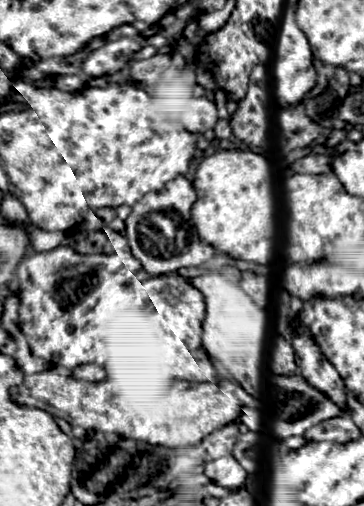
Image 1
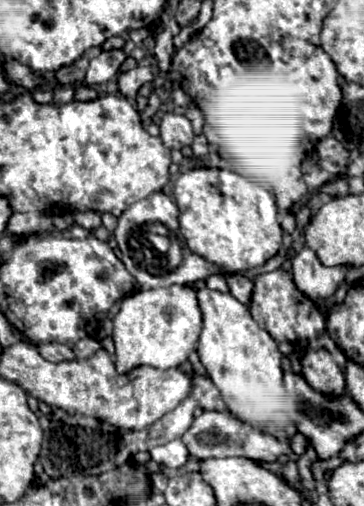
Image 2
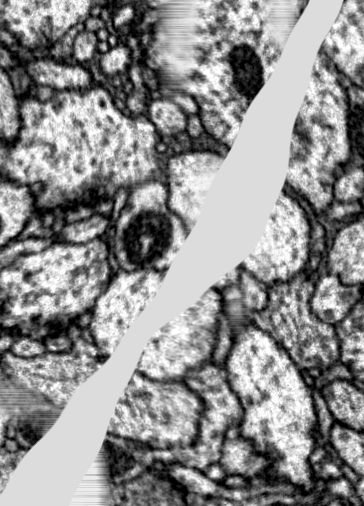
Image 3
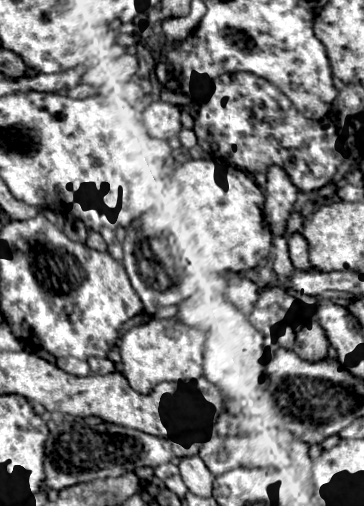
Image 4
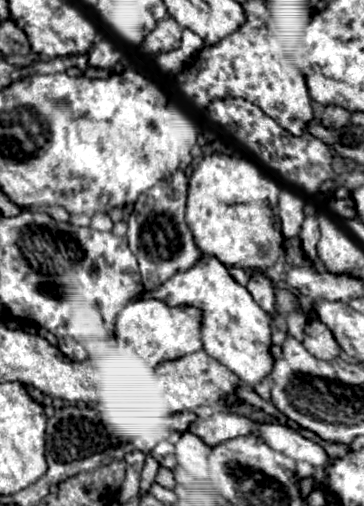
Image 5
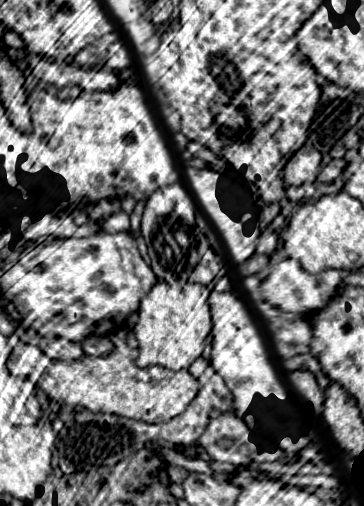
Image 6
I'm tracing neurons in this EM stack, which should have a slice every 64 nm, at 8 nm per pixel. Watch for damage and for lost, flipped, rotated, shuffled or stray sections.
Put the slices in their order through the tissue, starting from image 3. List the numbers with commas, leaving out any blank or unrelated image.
3, 6, 2, 1, 4, 5

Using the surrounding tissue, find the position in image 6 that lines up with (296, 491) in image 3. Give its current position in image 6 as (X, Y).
(291, 482)

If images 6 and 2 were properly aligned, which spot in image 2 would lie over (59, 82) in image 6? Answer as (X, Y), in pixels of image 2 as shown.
(45, 92)

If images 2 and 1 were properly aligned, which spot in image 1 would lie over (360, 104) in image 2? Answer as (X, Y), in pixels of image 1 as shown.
(337, 84)

